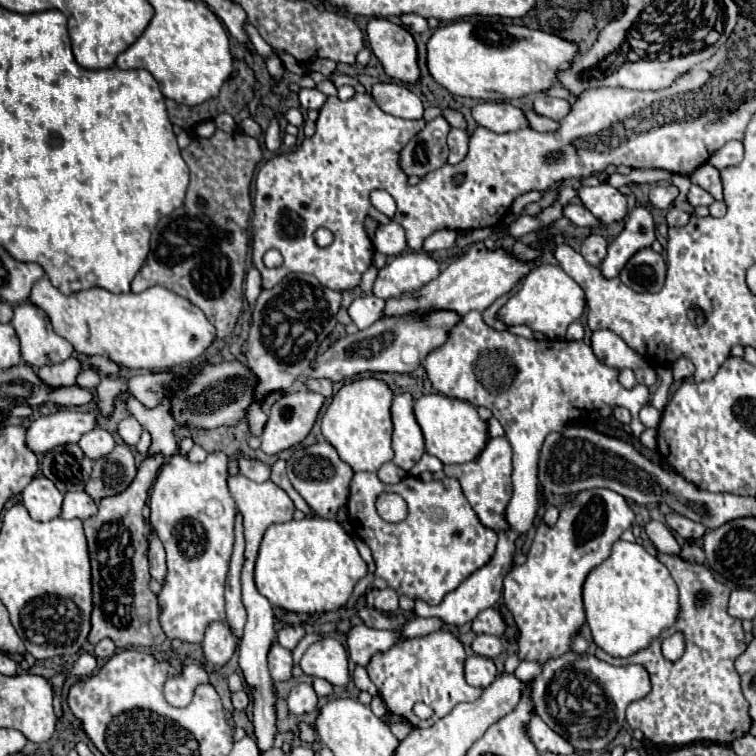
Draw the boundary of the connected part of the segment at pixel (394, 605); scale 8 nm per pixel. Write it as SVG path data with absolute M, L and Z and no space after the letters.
M370 589L366 593L366 603L378 611L396 611L398 609L398 593L394 589Z

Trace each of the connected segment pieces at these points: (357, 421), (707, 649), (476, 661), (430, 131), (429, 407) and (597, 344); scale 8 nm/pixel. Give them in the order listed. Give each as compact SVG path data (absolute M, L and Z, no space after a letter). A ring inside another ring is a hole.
M360 377L344 383L326 407L326 413L322 415L322 435L354 471L378 471L384 463L392 461L392 399L394 389L386 381Z
M658 553L658 559L666 565L680 591L680 613L676 623L664 629L646 649L636 651L626 659L610 657L602 649L596 649L596 657L612 665L640 663L648 669L652 691L640 701L628 705L626 719L632 729L640 729L652 743L682 747L694 741L712 741L730 745L752 727L752 719L748 715L750 705L740 691L740 677L734 669L734 659L746 649L746 637L742 621L730 617L726 611L730 589L718 583L706 565L688 563L682 557L662 553ZM698 591L708 593L708 601L704 605L696 605L694 597ZM676 631L682 631L688 639L688 651L676 663L670 663L662 657L660 643Z
M480 655L468 657L464 671L466 671L466 681L472 687L480 687L480 689L488 687L496 679L496 673L498 673L494 661L488 657L480 657Z
M436 117L426 123L426 127L412 137L400 151L400 169L410 177L422 177L432 169L438 169L448 161L448 147L446 147L446 135L450 131L450 125Z
M440 393L422 395L414 401L414 417L424 433L426 453L438 457L442 463L468 463L480 455L488 441L488 425L478 417L474 405L450 399Z
M594 331L592 333L592 343L590 343L596 359L612 369L638 369L646 367L648 361L646 357L640 357L634 353L616 333L612 331Z

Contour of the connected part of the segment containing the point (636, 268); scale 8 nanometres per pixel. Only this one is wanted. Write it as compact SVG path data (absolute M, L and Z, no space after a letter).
M644 247L638 253L634 253L620 271L620 281L634 291L660 291L664 287L664 279L664 257L652 247Z

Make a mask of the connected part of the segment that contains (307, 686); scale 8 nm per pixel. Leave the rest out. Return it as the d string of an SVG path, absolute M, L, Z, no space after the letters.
M296 683L288 693L288 711L292 715L304 715L316 709L318 695L312 687L312 683Z

